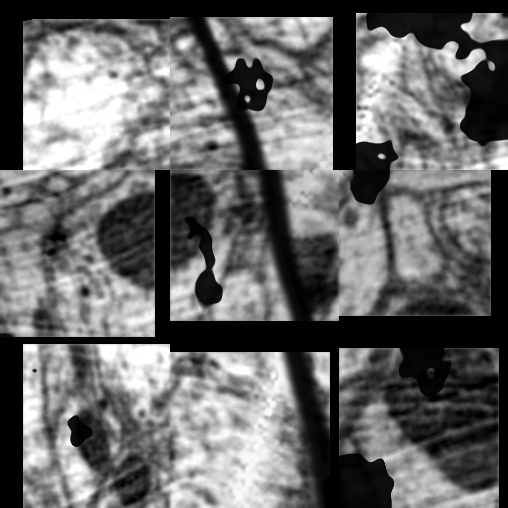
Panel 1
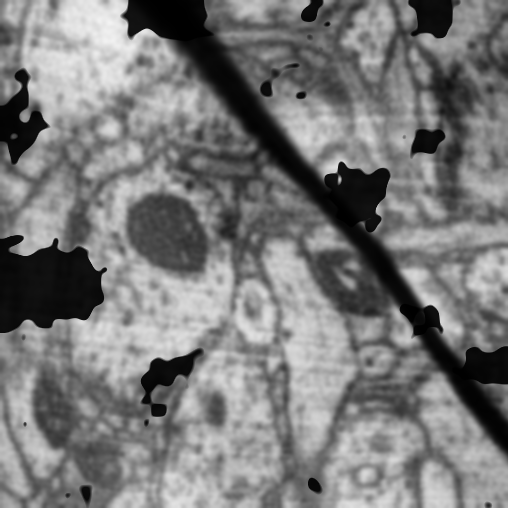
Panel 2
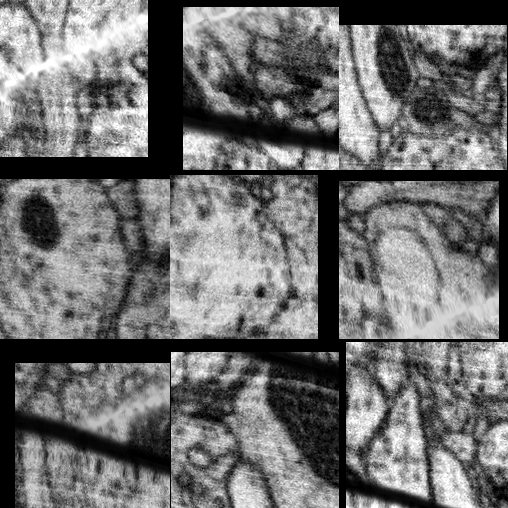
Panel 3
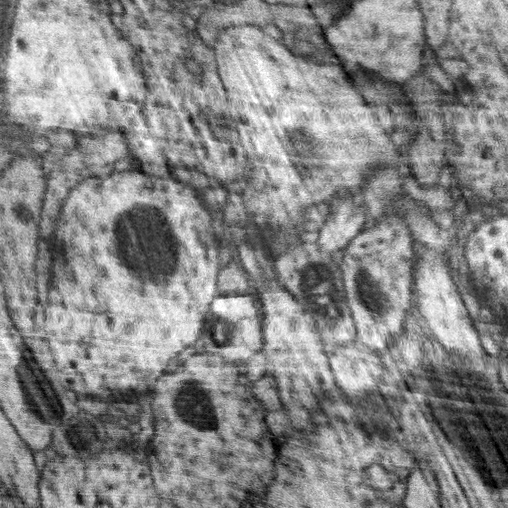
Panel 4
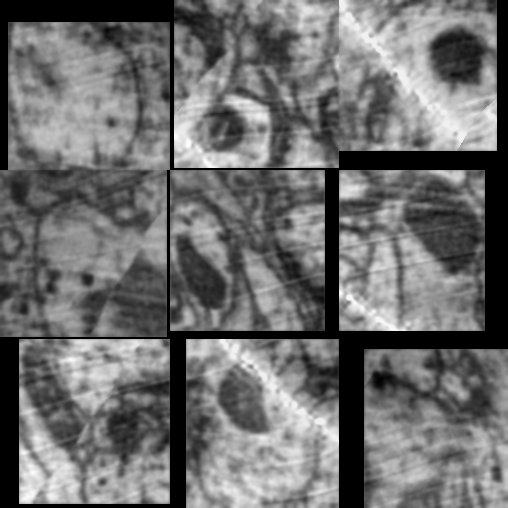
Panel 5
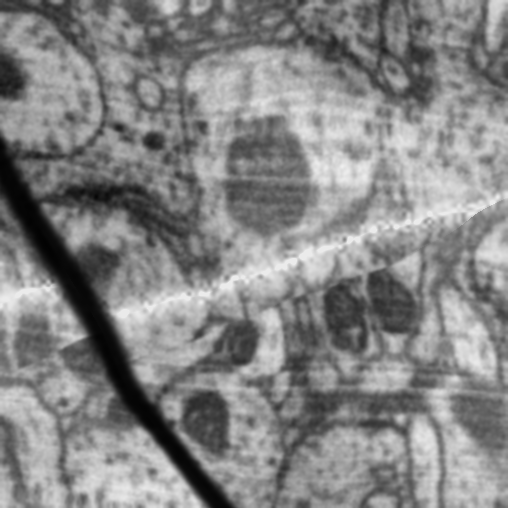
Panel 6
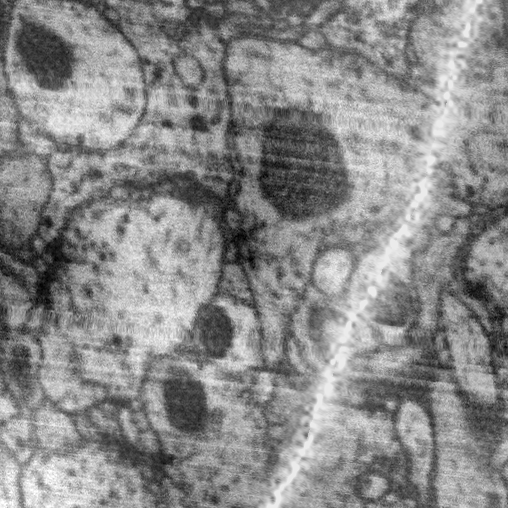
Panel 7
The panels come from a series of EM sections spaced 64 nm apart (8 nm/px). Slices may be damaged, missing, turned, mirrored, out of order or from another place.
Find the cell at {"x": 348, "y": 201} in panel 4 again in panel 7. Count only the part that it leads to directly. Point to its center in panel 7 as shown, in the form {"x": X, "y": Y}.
{"x": 332, "y": 269}

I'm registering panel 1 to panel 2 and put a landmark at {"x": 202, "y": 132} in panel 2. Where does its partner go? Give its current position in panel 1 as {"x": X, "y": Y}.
{"x": 197, "y": 152}

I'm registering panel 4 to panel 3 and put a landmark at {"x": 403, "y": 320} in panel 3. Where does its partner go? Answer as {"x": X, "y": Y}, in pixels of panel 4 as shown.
{"x": 248, "y": 116}

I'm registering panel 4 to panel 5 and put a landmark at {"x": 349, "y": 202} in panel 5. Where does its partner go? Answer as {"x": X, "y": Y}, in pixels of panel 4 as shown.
{"x": 375, "y": 393}

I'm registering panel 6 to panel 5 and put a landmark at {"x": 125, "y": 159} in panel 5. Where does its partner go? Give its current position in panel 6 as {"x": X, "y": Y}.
{"x": 85, "y": 149}

